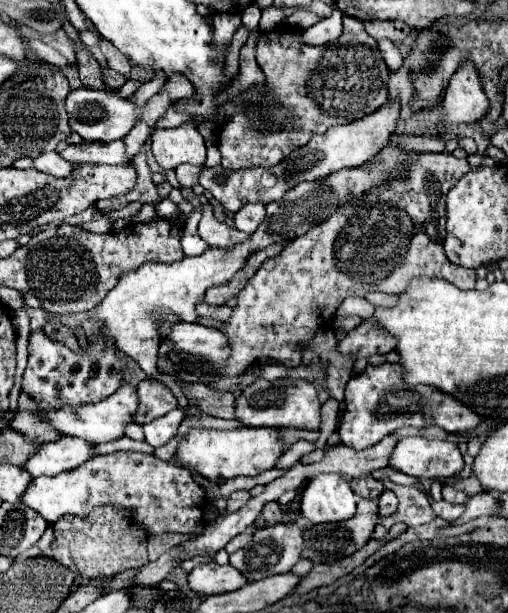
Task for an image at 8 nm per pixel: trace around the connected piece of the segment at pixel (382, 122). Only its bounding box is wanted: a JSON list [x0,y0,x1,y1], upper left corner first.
[200,100,400,214]

